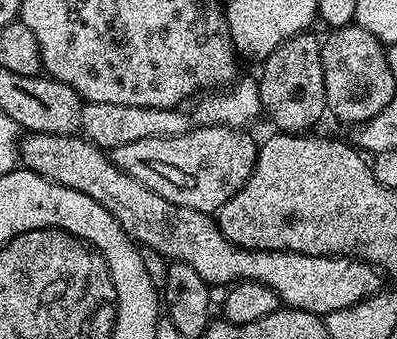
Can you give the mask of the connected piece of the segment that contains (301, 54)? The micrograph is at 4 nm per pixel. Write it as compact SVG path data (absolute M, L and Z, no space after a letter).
M303 31L283 42L260 65L261 76L257 80L257 89L261 95L261 107L264 115L273 119L274 129L285 134L305 134L312 124L326 115L325 71L321 57L320 39L309 36Z

